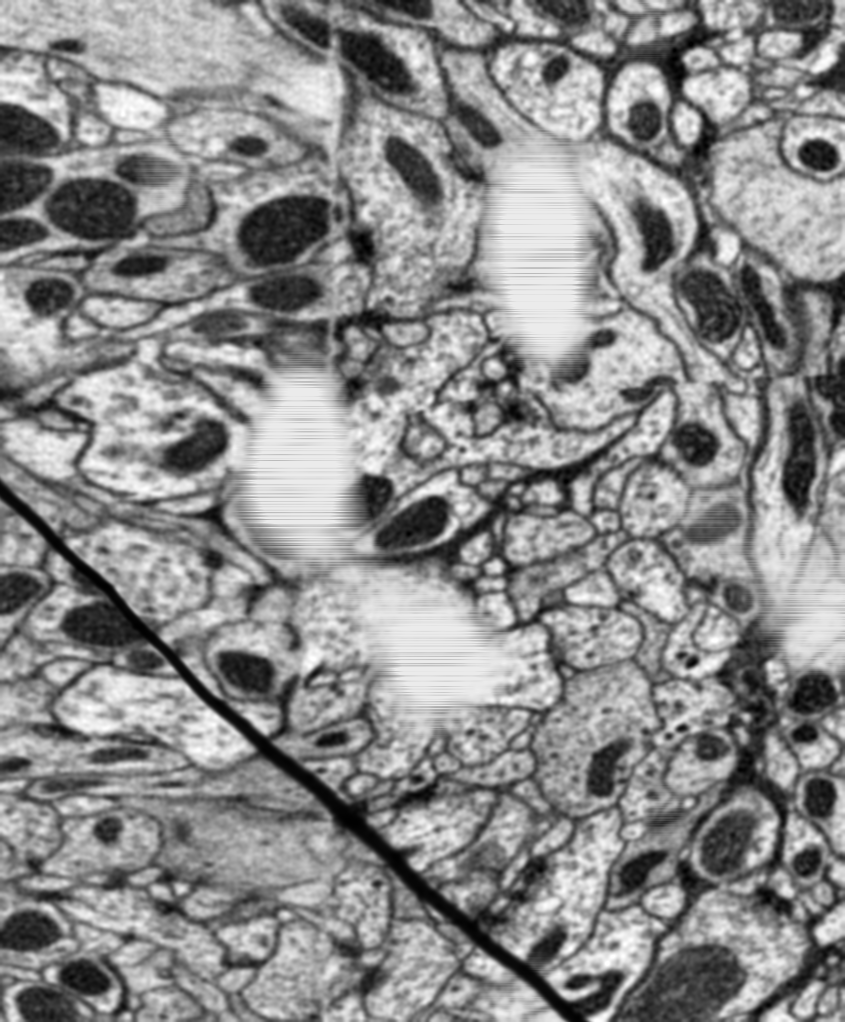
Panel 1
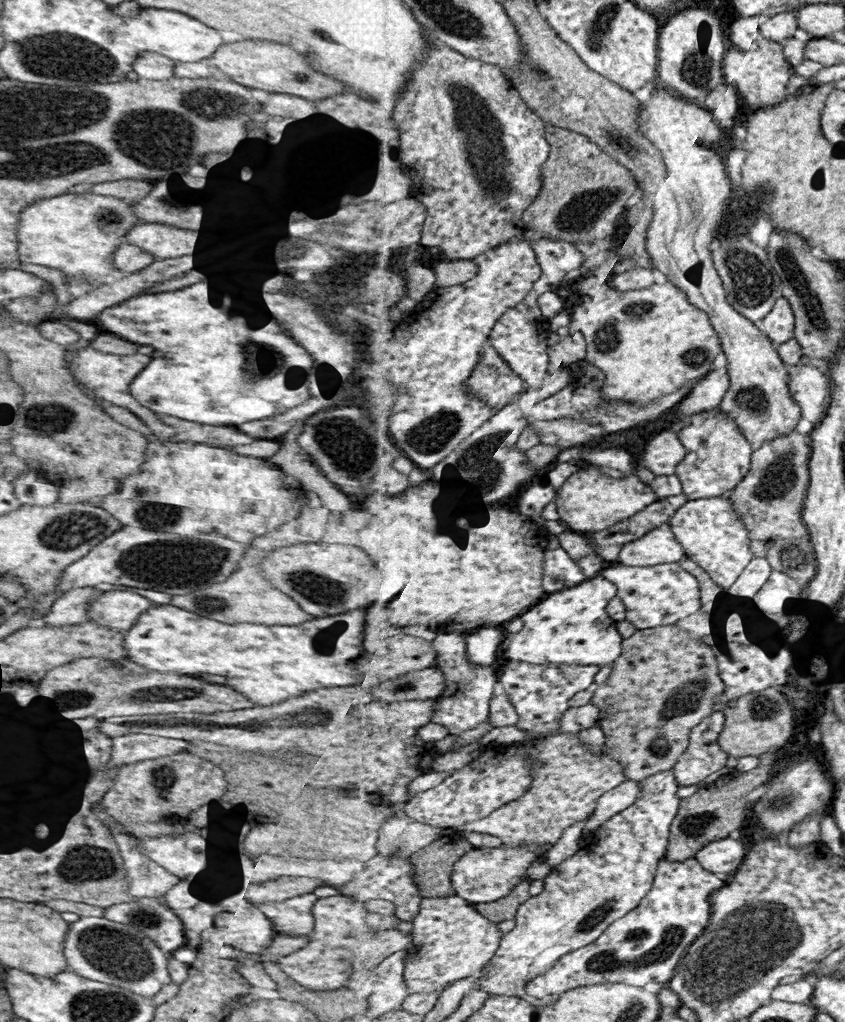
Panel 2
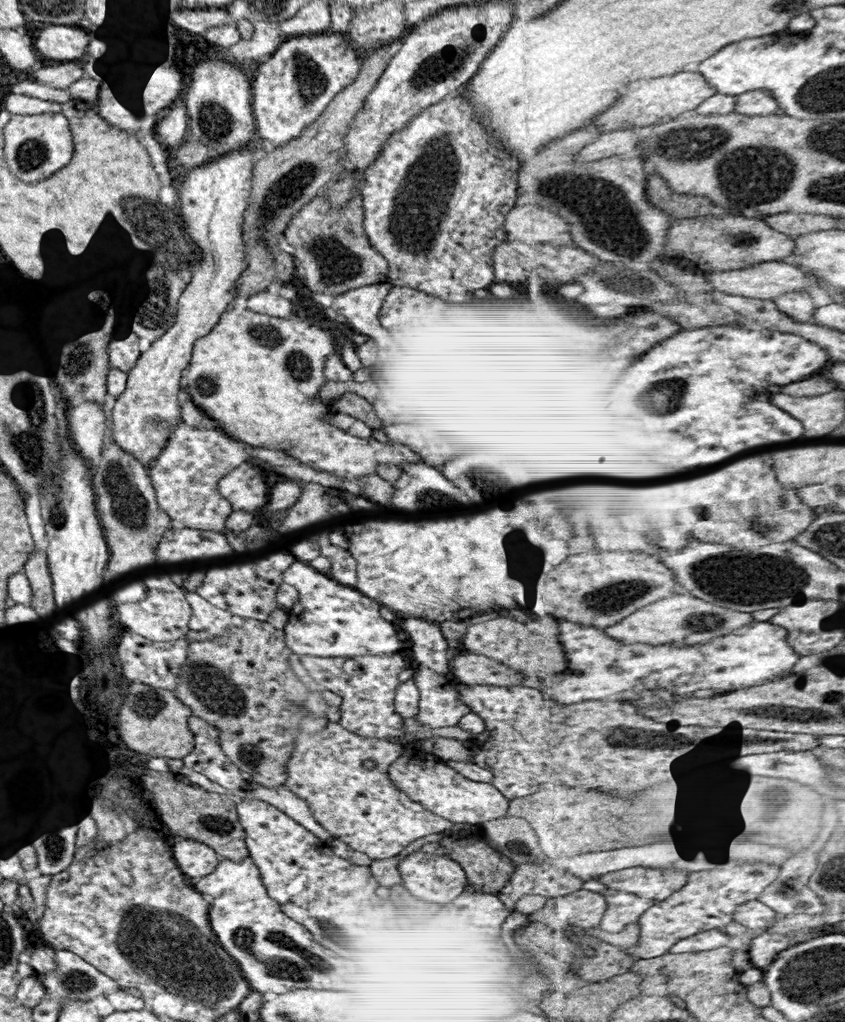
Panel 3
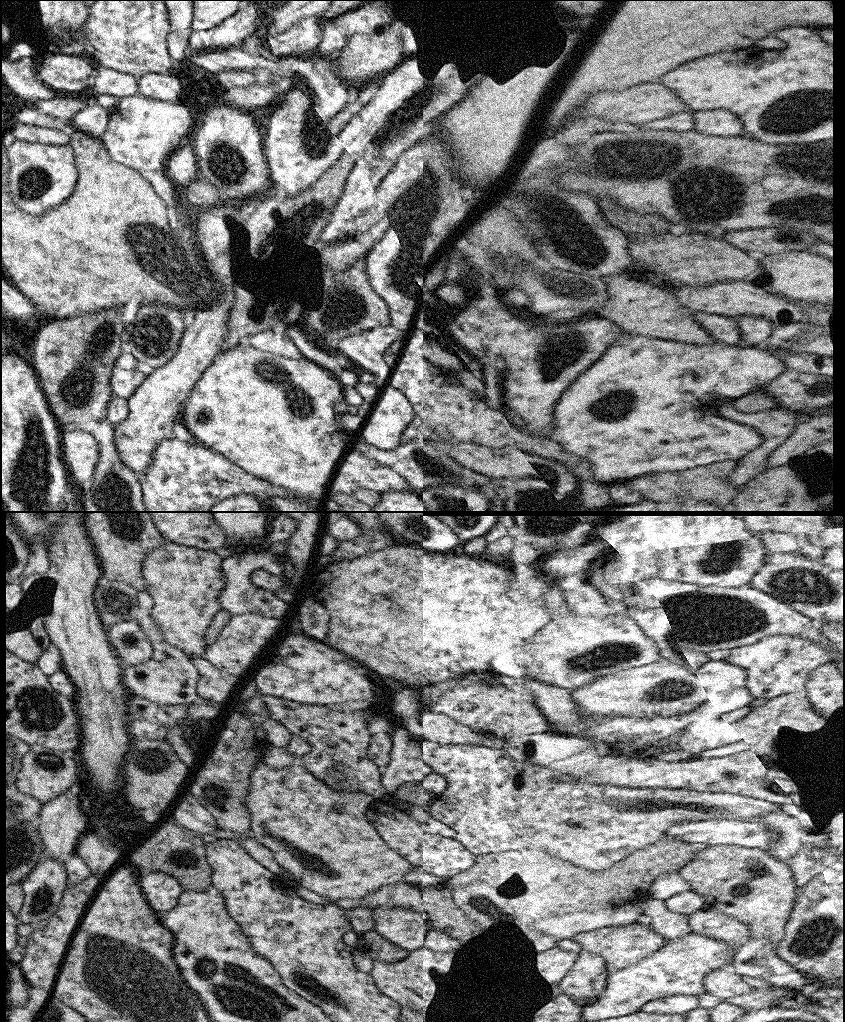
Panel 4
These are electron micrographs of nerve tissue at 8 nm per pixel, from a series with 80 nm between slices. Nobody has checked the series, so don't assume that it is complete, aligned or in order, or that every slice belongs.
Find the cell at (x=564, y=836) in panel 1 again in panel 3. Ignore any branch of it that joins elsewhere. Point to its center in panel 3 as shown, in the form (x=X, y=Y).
(x=297, y=809)

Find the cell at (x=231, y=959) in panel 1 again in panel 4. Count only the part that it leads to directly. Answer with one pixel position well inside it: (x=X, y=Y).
(x=580, y=984)

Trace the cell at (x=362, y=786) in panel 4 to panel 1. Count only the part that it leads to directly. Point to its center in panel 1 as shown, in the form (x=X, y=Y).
(x=478, y=735)

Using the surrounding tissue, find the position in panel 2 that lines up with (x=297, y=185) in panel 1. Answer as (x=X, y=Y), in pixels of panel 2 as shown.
(x=350, y=118)

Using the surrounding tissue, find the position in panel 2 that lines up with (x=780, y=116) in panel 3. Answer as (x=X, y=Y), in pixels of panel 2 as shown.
(x=133, y=85)

